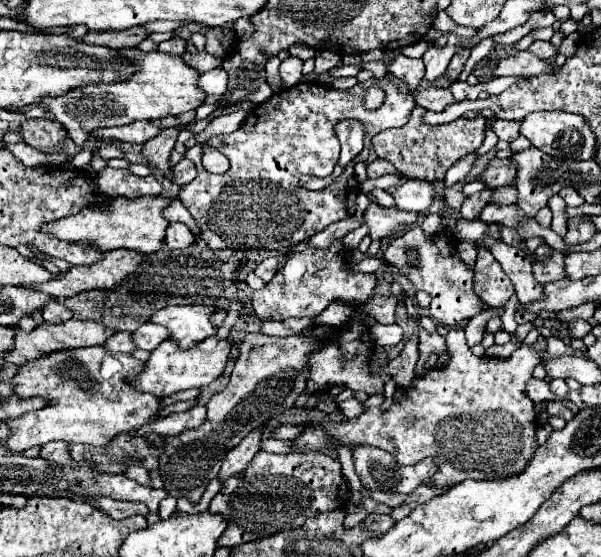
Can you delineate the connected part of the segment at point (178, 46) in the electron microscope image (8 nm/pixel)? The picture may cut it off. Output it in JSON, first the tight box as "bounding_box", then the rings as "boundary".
{"bounding_box":[160,38,186,56],"boundary":[[[172,38],[168,42],[162,42],[160,44],[160,50],[162,52],[168,52],[168,54],[176,54],[176,56],[182,56],[186,52],[186,42],[180,40],[180,38]]]}

